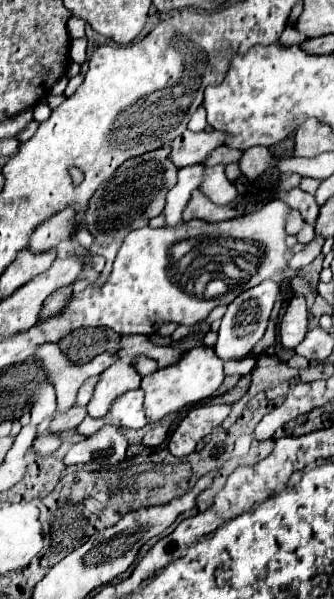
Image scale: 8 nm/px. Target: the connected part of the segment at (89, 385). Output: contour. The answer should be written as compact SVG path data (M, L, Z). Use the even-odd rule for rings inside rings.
M100 375L89 378L78 391L75 406L84 407L89 403L89 399L93 396L96 382L99 381Z

